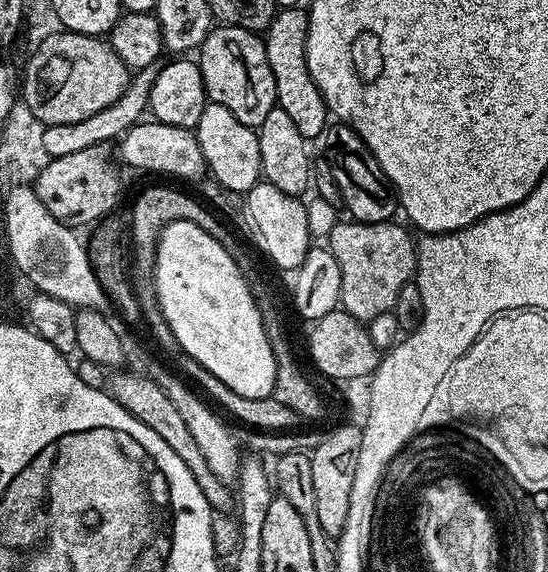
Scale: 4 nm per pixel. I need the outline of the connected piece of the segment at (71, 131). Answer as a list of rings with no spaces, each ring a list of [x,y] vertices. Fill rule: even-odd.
[[[163,59],[155,60],[150,66],[144,66],[138,70],[140,80],[133,79],[125,88],[123,95],[120,96],[118,102],[114,102],[104,110],[100,110],[97,114],[92,114],[90,118],[74,123],[60,123],[47,125],[42,130],[42,144],[46,148],[46,152],[51,159],[56,157],[68,156],[84,150],[84,148],[98,145],[98,143],[119,139],[126,133],[130,127],[137,124],[139,120],[149,111],[148,94],[152,89],[152,84],[157,80],[158,74],[165,66]]]

